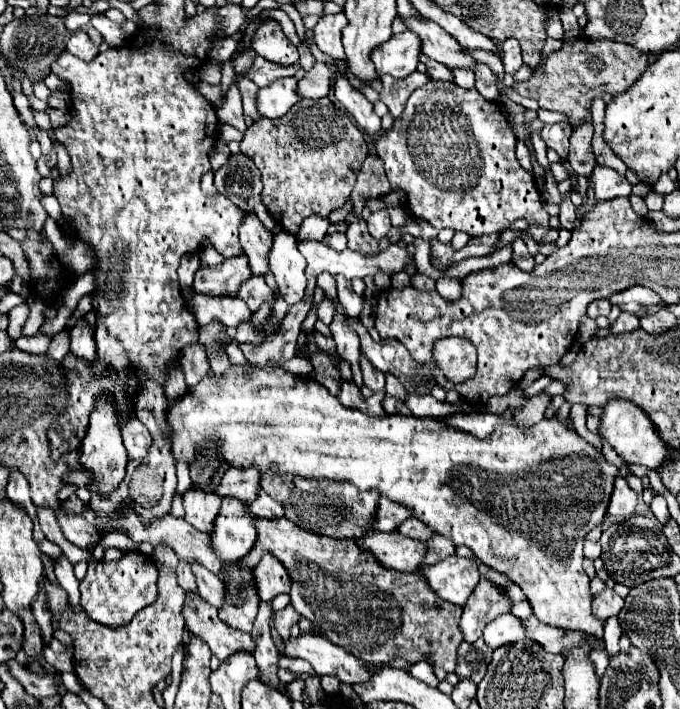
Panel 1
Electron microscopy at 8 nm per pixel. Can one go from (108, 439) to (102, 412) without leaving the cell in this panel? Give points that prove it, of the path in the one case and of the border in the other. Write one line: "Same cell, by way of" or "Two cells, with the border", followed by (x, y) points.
Same cell, by way of (102, 426)

